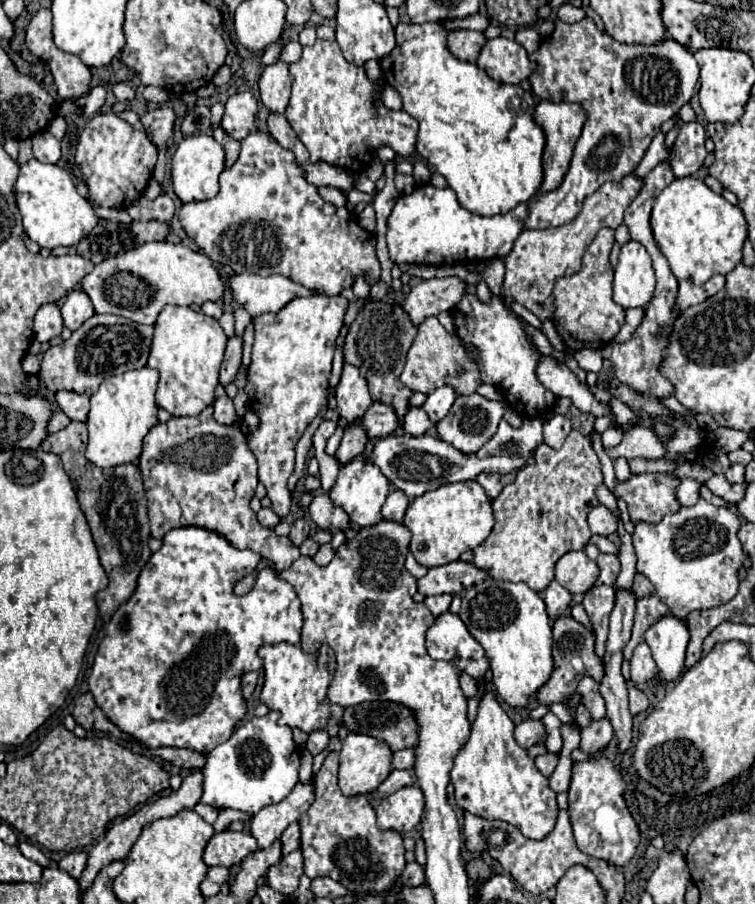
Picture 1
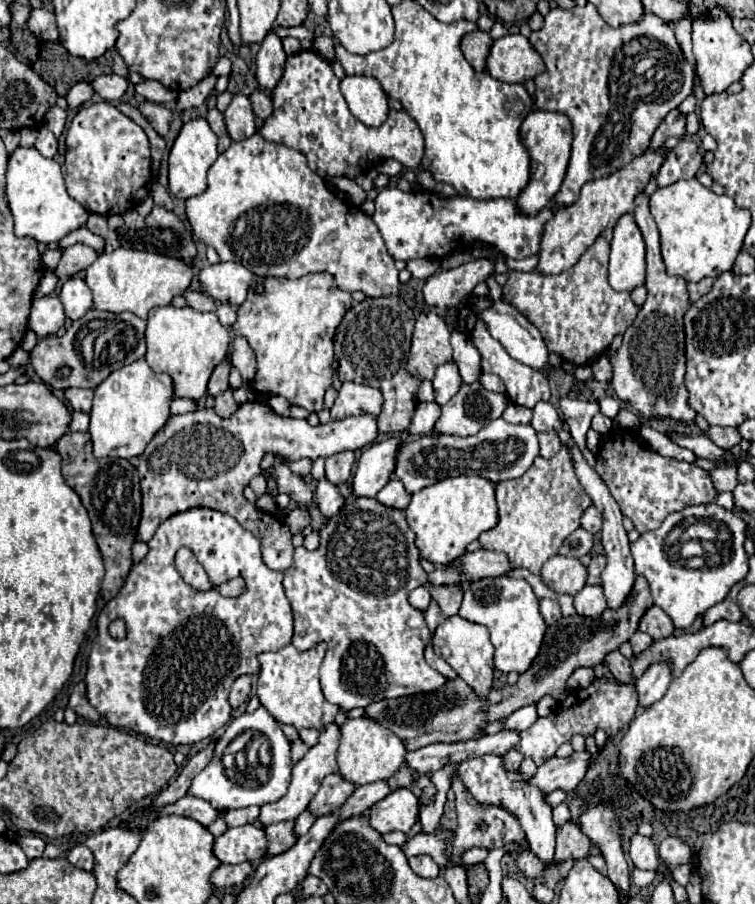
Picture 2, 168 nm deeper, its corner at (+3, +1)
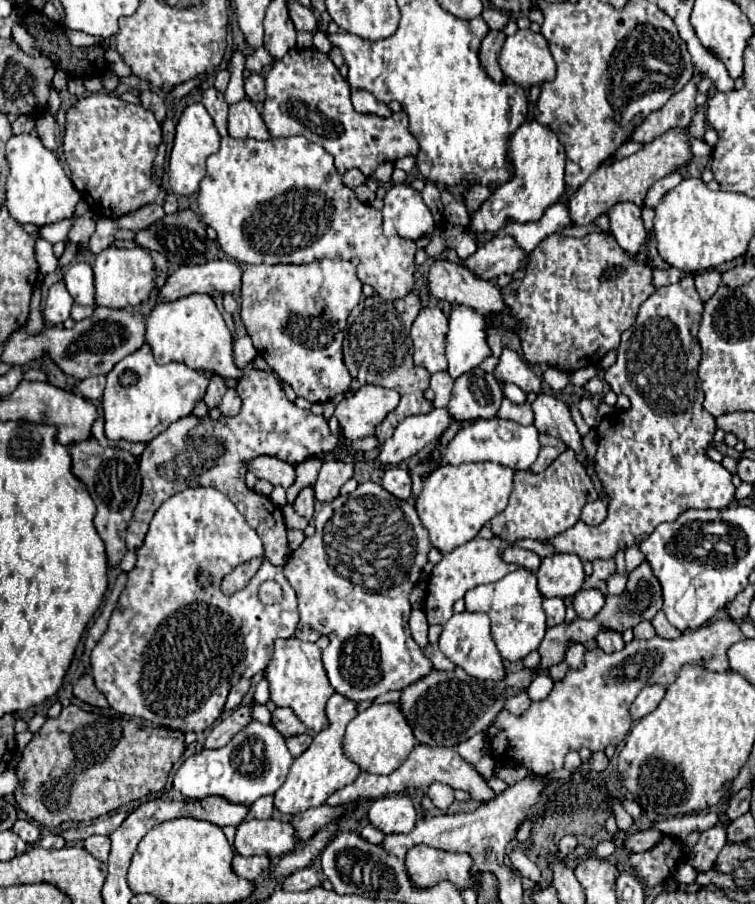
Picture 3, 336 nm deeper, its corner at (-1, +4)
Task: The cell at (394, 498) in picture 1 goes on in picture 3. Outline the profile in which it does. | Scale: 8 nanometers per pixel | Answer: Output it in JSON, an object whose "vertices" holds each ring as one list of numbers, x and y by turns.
{"vertices":[[390,467,390,469,386,469,386,473,382,475,382,487,384,487,388,493,396,495,398,499,410,499,410,495,412,495,410,485,412,485,410,473,408,473,408,469,404,469,404,467]]}

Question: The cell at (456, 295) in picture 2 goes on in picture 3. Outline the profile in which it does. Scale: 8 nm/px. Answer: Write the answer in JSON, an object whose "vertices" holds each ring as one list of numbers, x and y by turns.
{"vertices":[[496,235,486,245,478,247,472,259,464,261,464,265,478,277,494,281,500,275,514,273,524,269,530,261,530,253,516,245,514,237,510,235]]}

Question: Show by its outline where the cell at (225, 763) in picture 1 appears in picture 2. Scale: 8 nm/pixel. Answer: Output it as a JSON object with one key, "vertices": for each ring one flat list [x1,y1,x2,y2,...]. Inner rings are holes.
{"vertices":[[258,708,254,714,244,714,236,720,232,720,228,726,226,726,226,732,220,736,220,740,216,742,216,748,214,748,214,758,210,760,210,764,192,780,192,786,188,790,188,794,192,796,198,796,198,798,204,798,208,800,218,812,226,812,226,810,238,810,238,808,248,808,248,806,264,806,264,804,270,804,270,802,278,802,280,798,284,798,284,794,288,792,288,786,290,786,290,780,292,780,292,756,290,756,290,742,286,740,284,732,280,730,280,724,276,722,276,718,272,718,268,714,268,710,264,708],[246,730,258,730,262,732,266,738,268,738,268,744,270,744,270,770,266,770,266,774,260,774,258,776,258,784,252,784,252,782,236,782,232,780,224,766,222,766,222,754,228,746,228,742,232,742,236,736,240,736,242,732]]}

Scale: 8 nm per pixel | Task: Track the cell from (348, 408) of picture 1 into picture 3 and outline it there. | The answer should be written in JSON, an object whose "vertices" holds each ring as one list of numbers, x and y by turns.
{"vertices":[[376,385,360,387,352,397,342,399,336,405,336,419,344,433,346,441,360,441,374,435,376,425,396,409,398,405,396,391,388,391]]}

